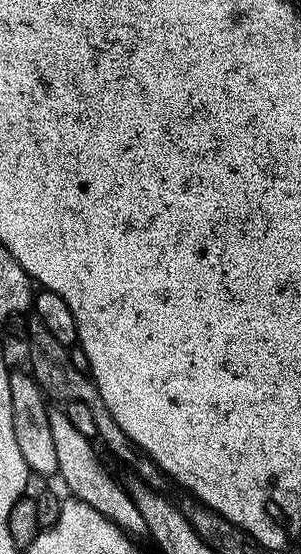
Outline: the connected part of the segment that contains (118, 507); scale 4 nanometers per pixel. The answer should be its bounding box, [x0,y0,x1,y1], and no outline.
[50,409,146,537]

